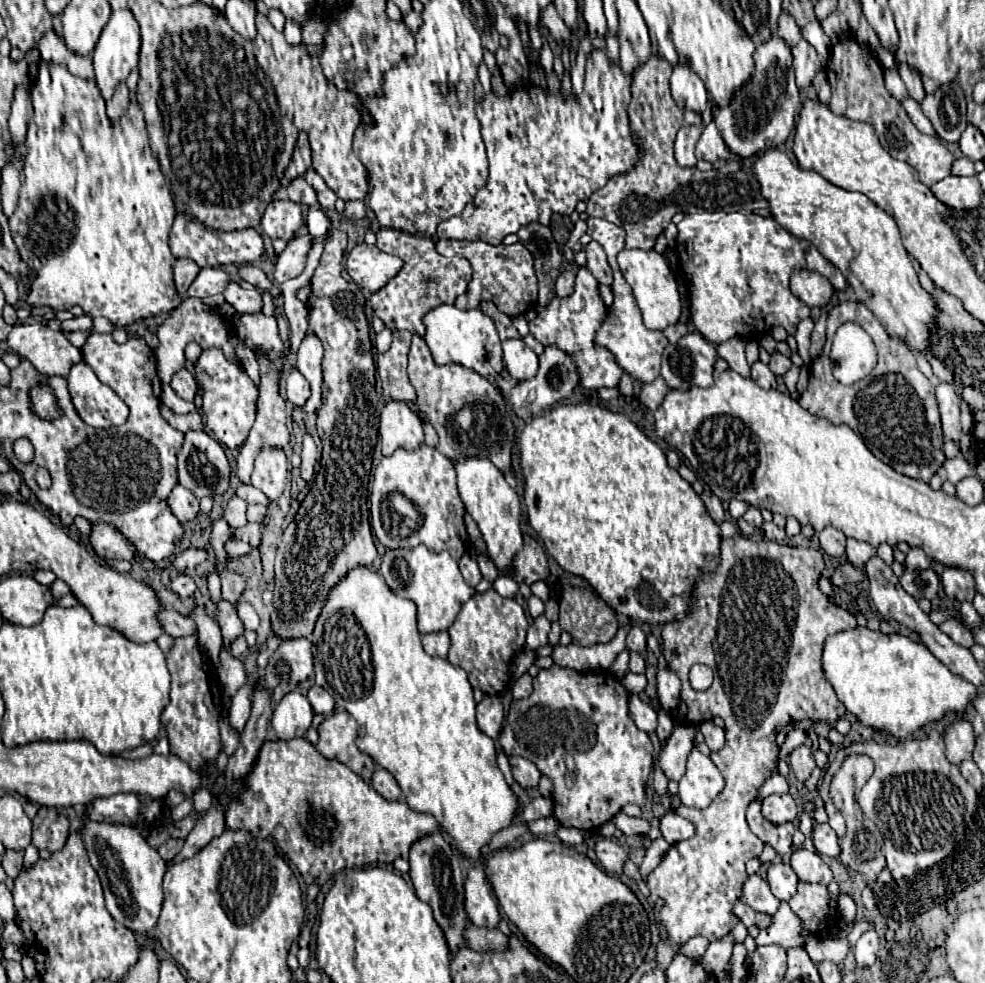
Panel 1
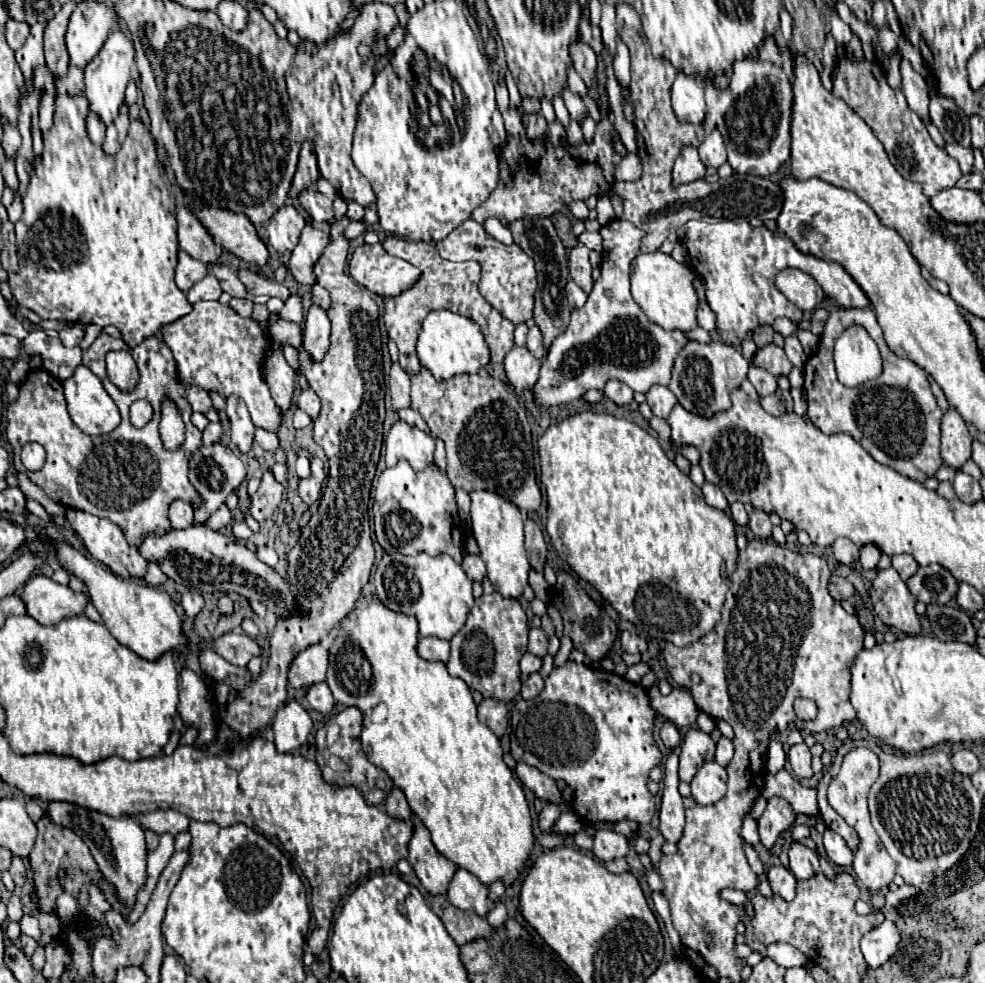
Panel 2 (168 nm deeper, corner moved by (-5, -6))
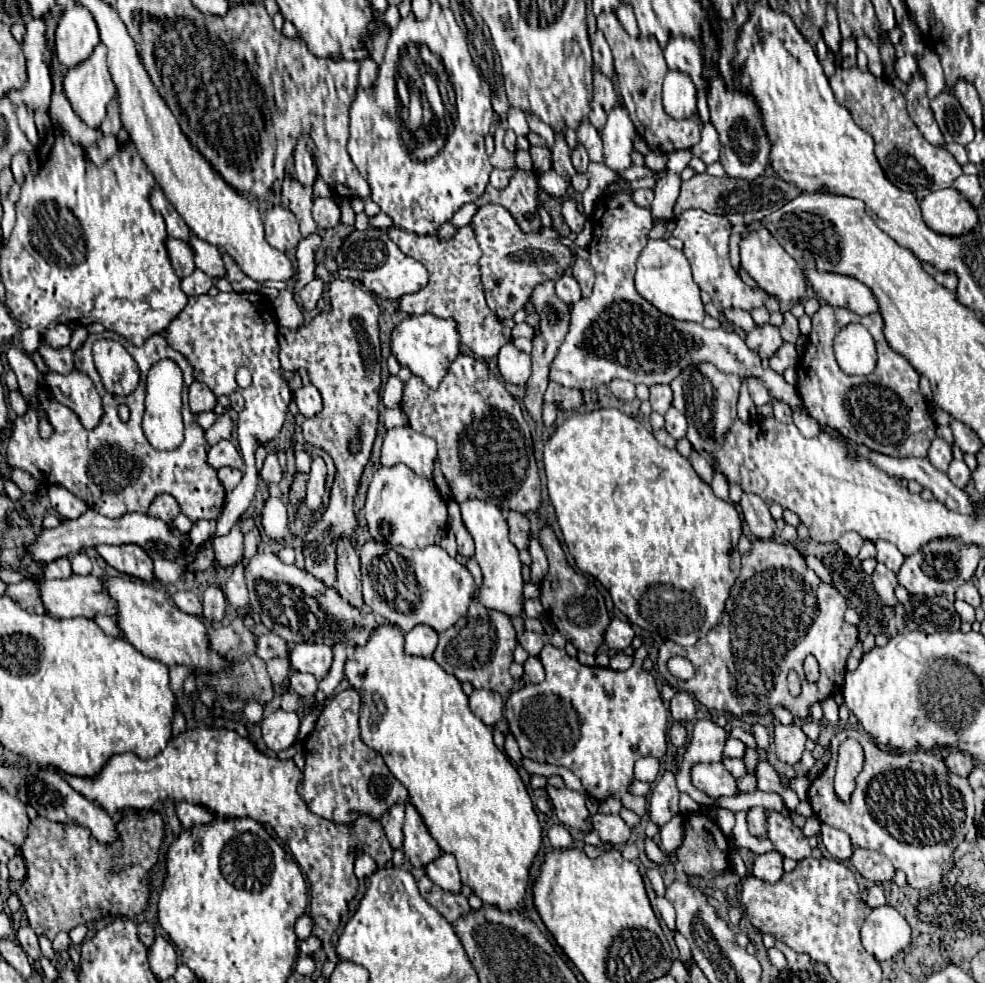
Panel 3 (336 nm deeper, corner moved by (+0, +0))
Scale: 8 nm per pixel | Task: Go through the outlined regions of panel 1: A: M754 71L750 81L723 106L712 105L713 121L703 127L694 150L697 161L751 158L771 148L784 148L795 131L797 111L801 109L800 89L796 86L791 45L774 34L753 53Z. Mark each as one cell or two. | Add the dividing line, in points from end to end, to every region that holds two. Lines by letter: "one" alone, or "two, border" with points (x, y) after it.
A: two, border (714, 120), (720, 136), (733, 156)

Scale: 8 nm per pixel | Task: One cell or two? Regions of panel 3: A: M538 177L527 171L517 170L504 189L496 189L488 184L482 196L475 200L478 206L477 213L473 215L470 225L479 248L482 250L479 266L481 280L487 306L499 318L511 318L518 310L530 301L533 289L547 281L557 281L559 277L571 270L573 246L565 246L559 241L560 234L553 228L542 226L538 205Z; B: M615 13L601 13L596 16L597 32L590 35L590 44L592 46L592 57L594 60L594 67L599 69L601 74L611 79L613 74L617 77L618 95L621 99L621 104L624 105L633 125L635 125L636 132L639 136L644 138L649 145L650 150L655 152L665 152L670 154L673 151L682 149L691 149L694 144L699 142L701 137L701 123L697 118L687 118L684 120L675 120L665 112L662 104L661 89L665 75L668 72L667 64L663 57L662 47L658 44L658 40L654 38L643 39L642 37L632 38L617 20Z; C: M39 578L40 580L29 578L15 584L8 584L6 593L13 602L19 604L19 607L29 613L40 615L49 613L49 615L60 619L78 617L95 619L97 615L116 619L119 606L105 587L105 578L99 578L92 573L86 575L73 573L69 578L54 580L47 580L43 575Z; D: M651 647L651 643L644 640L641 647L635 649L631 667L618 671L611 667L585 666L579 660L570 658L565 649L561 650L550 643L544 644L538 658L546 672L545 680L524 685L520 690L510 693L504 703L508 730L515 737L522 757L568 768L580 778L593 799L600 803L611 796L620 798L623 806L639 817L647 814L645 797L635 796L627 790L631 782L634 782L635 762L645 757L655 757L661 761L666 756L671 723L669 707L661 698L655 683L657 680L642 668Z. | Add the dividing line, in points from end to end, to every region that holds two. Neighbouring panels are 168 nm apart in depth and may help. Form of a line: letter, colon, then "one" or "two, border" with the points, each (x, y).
A: two, border (478, 207), (485, 203), (499, 203), (525, 232), (536, 231), (542, 227)
B: two, border (598, 28), (609, 46), (615, 73)
C: two, border (35, 580), (35, 585), (39, 590), (39, 598), (47, 612)
D: one

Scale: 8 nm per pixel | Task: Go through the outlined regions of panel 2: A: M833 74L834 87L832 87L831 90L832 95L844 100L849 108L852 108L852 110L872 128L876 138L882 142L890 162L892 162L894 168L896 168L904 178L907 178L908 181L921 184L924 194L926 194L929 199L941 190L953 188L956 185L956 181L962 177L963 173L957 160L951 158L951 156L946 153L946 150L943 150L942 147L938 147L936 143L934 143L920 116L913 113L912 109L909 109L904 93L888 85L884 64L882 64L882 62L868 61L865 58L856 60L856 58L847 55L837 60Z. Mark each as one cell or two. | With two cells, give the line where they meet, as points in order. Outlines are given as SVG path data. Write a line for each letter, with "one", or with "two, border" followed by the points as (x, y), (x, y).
A: one

